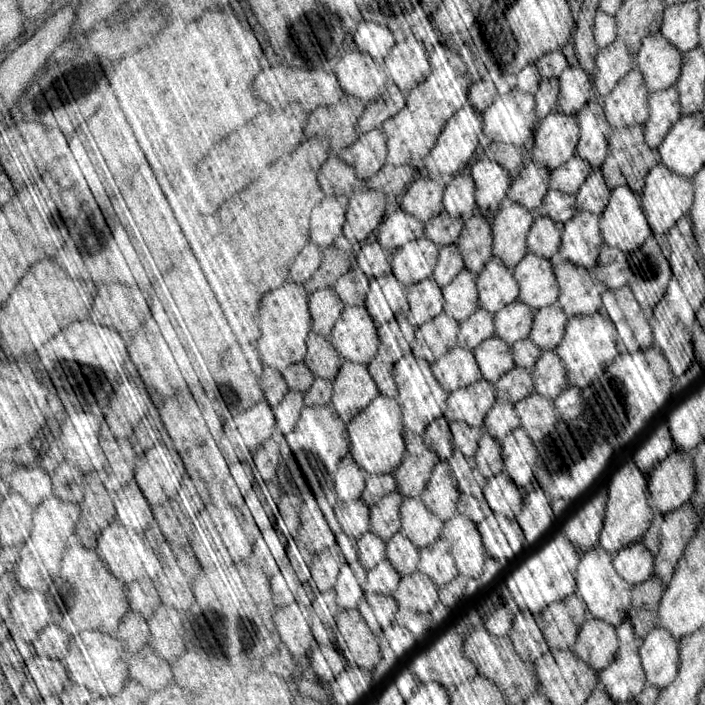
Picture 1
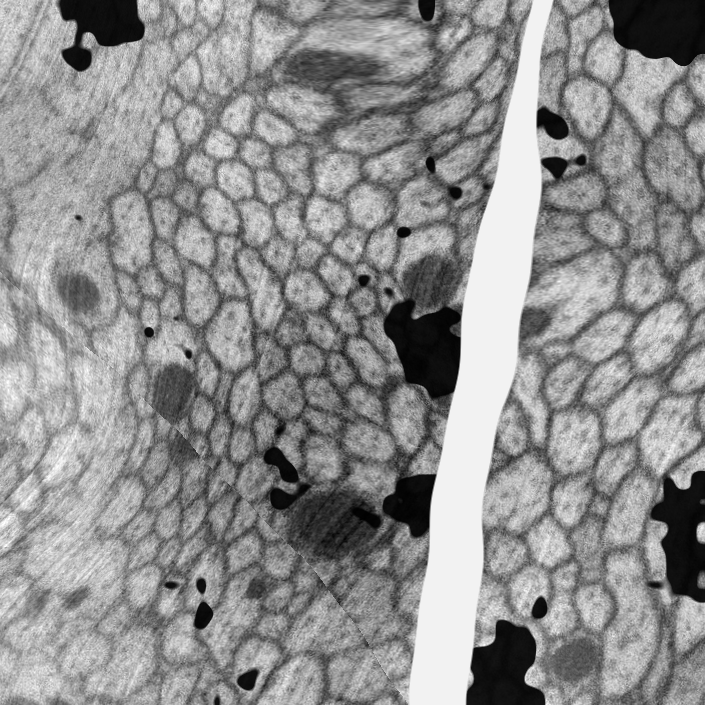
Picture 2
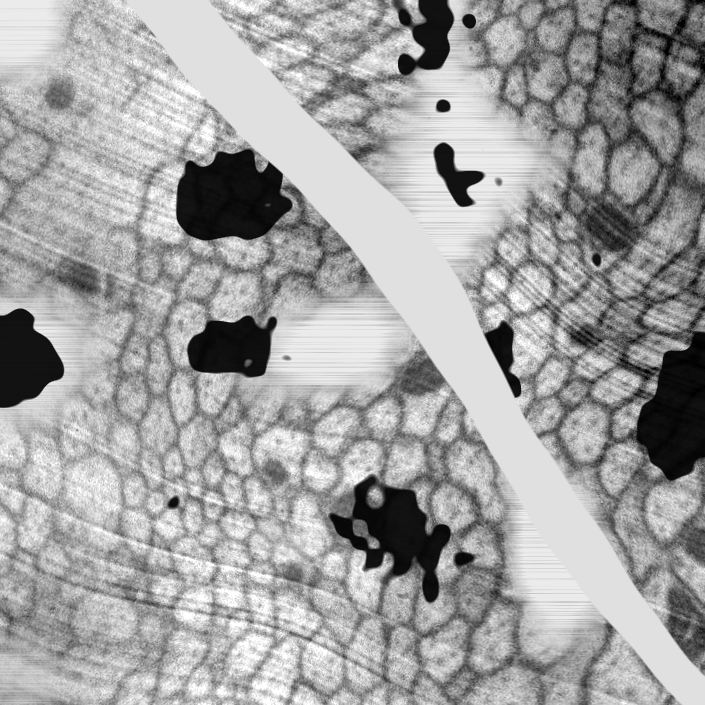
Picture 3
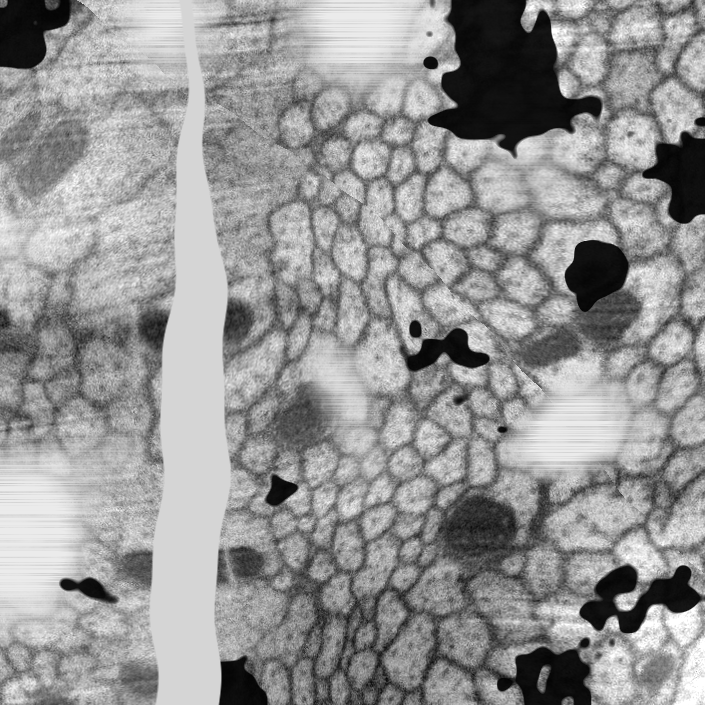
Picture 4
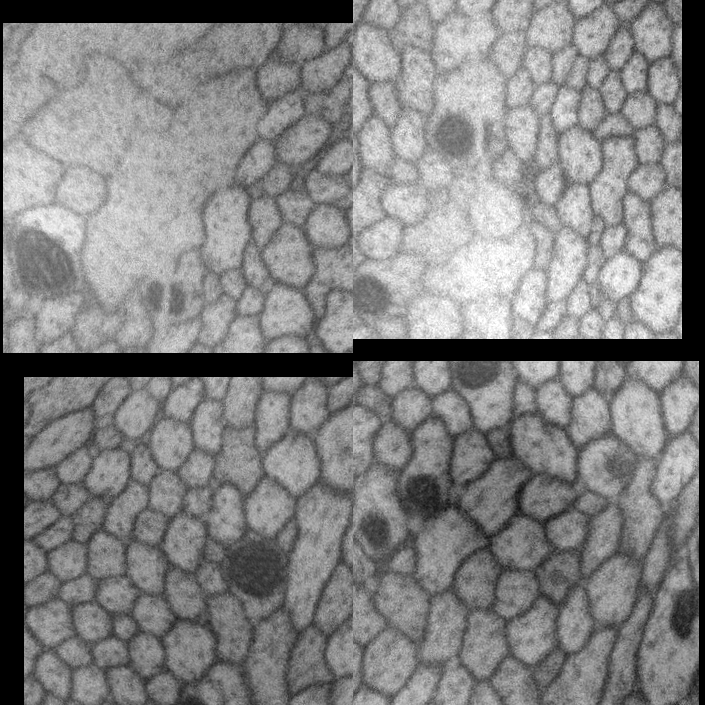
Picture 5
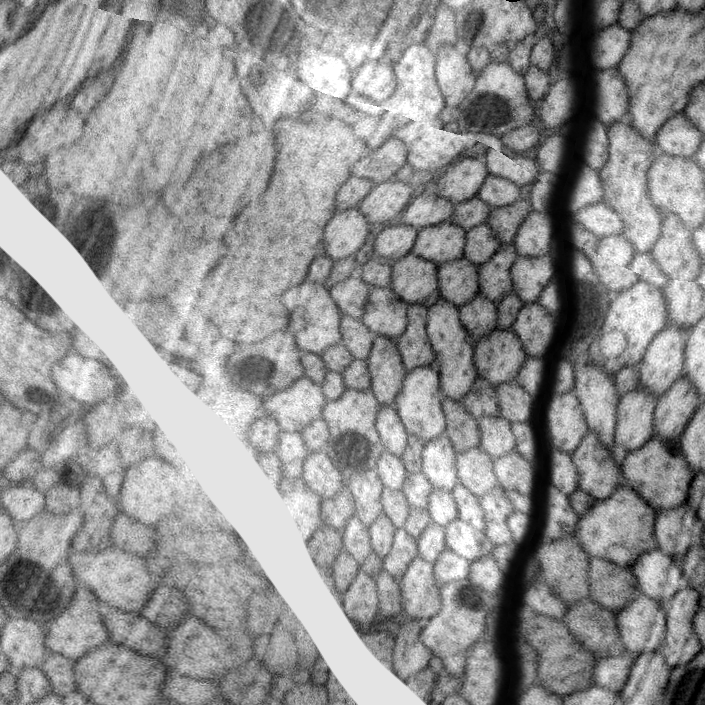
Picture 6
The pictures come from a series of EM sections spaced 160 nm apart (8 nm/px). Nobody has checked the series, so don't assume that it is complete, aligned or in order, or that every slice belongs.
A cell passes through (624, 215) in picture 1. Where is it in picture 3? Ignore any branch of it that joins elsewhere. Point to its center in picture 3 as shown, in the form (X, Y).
(591, 173)

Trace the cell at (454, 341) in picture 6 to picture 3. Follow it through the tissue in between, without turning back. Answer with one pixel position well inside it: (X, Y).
(290, 310)

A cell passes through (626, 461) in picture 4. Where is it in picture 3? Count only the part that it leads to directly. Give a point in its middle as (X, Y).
(456, 510)

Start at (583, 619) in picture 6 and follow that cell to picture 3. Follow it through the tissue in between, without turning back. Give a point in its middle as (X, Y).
(403, 670)

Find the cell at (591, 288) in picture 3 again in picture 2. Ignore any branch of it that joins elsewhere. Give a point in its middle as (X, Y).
(619, 158)

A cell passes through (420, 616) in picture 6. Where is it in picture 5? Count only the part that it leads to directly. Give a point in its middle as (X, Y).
(583, 156)

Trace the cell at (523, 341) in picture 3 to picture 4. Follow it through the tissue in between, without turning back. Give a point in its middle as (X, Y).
(648, 299)

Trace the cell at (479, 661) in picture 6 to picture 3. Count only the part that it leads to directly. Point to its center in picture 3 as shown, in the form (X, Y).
(264, 618)

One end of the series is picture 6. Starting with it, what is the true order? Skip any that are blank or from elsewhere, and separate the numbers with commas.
6, 2, 4, 1, 5, 3

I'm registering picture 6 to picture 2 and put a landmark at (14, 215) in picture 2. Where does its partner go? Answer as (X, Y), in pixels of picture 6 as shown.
(163, 316)

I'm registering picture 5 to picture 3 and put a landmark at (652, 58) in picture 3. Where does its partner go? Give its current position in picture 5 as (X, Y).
(272, 417)

